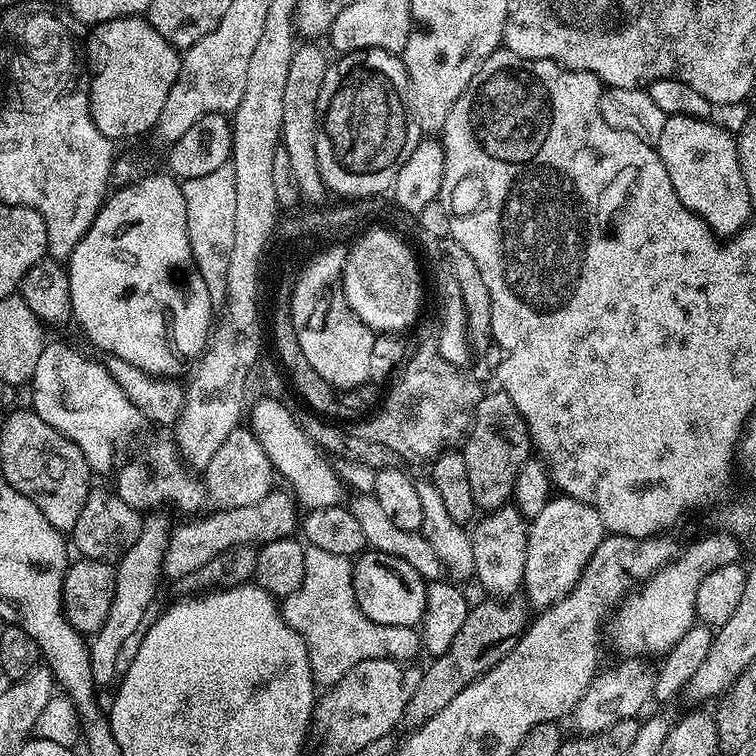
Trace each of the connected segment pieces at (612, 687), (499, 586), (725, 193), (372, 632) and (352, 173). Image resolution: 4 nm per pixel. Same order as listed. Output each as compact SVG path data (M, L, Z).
M624 658L613 668L605 667L590 682L586 694L578 702L578 706L571 714L571 723L576 723L575 731L583 734L606 730L606 726L614 726L614 722L622 722L639 717L640 711L647 706L648 700L653 699L657 673L644 658Z
M509 502L493 512L483 513L475 521L470 535L474 556L474 580L492 598L511 598L521 591L526 570L526 542L529 521Z
M668 116L658 151L682 206L706 221L717 237L727 238L746 227L754 206L746 190L746 178L742 178L736 137L712 122L699 116Z
M305 547L304 553L306 554L306 574L302 574L302 586L294 590L294 594L283 597L282 611L284 621L306 642L312 678L317 685L331 686L338 683L351 668L358 666L358 662L366 662L370 658L412 662L417 659L416 655L421 655L422 641L416 628L382 626L366 618L366 614L362 614L354 598L353 561L349 557L310 547Z
M377 48L346 52L336 59L340 60L333 59L328 65L326 78L322 82L322 94L318 94L316 103L318 170L329 193L337 192L342 196L340 198L379 197L380 192L387 193L396 183L398 170L406 158L410 158L418 143L417 137L412 137L414 121L409 105L396 89L396 80L404 82L408 78L404 61L395 52Z

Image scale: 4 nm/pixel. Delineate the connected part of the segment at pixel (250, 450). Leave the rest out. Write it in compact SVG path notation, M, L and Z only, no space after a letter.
M241 426L233 430L230 438L218 446L214 458L210 458L207 468L202 472L202 483L206 500L213 509L237 508L262 502L266 494L274 491L274 469L262 442L253 434L251 427Z

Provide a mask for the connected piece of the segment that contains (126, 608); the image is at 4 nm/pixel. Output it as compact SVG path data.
M164 514L144 516L142 534L138 542L134 542L134 546L130 546L130 550L126 550L115 565L114 602L110 602L110 614L106 614L106 622L93 635L89 645L91 676L97 687L104 688L115 681L118 674L118 652L125 639L145 623L144 615L156 596L156 587L159 586L160 580L162 581L164 555L174 524L160 515Z

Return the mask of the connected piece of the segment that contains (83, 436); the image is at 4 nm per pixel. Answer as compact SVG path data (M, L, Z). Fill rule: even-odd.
M45 343L42 358L34 366L30 381L32 401L30 407L46 423L70 438L82 450L89 468L100 474L103 468L111 469L116 443L132 436L146 424L144 415L130 402L126 390L114 382L107 367L88 356L83 356L68 344Z

